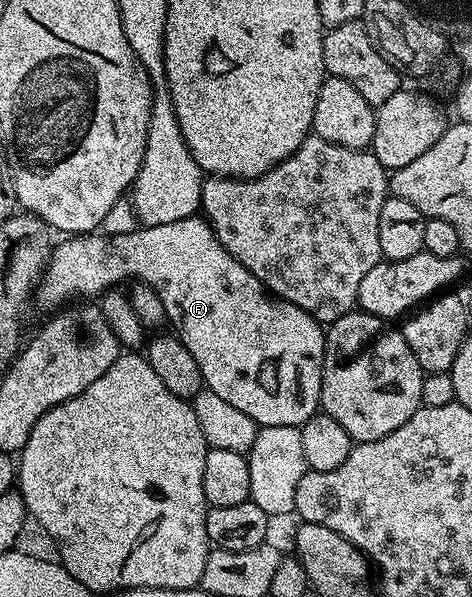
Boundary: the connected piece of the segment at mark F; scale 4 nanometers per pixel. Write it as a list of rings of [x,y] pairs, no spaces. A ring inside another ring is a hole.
[[[203,216],[187,217],[161,225],[145,225],[137,227],[133,233],[126,235],[114,235],[113,237],[107,235],[72,235],[61,241],[64,242],[61,245],[59,242],[53,248],[52,255],[48,259],[48,267],[44,270],[44,277],[36,286],[34,301],[37,306],[40,304],[42,308],[48,309],[47,311],[56,311],[77,299],[96,299],[107,293],[109,289],[119,286],[121,284],[119,281],[129,280],[128,282],[133,281],[141,285],[149,285],[154,287],[154,291],[158,291],[158,295],[162,298],[171,328],[178,334],[180,342],[186,347],[186,351],[190,351],[190,355],[194,355],[194,363],[198,363],[198,367],[202,371],[204,388],[214,391],[214,395],[218,395],[226,403],[231,403],[236,410],[250,415],[250,419],[254,419],[257,426],[260,427],[265,425],[270,427],[295,425],[299,427],[305,425],[320,409],[320,388],[322,387],[322,371],[324,370],[324,339],[326,336],[321,322],[315,321],[309,313],[302,311],[294,303],[282,301],[279,297],[269,293],[253,273],[246,271],[246,267],[242,267],[242,263],[238,263],[234,259],[234,255],[230,255],[230,251],[226,251],[226,247],[222,247],[218,235],[212,230],[212,225]]]

